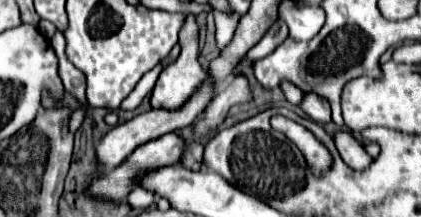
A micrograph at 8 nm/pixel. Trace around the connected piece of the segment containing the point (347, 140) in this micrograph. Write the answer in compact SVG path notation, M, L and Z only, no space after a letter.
M335 133L333 137L335 137L337 149L339 149L343 161L353 171L365 171L373 163L373 159L367 155L363 145L359 145L359 141L351 133Z

